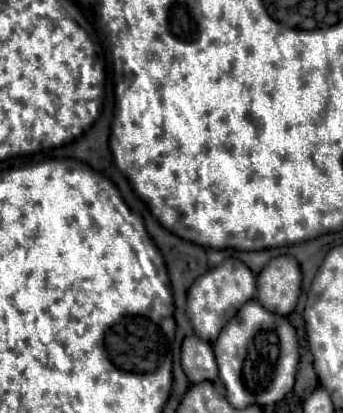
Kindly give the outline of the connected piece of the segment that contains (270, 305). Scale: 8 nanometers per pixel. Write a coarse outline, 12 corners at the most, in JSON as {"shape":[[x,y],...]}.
{"shape":[[293,256],[273,258],[257,276],[257,300],[291,314],[301,292]]}

